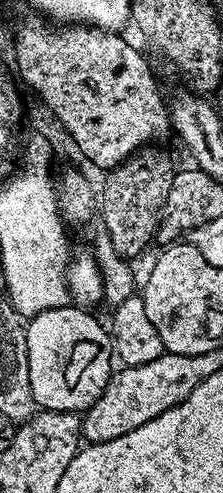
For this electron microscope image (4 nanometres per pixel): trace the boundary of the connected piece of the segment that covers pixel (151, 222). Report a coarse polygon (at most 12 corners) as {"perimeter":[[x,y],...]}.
{"perimeter":[[147,146],[96,196],[116,254],[152,244],[176,165]]}

